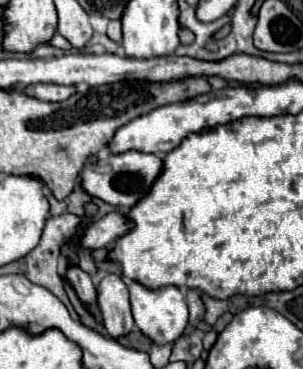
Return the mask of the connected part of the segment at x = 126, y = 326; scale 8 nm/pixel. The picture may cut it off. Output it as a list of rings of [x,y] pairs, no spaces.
[[[108,273],[98,285],[98,309],[102,315],[102,323],[110,337],[120,337],[132,331],[134,319],[130,313],[128,289],[120,275]]]

